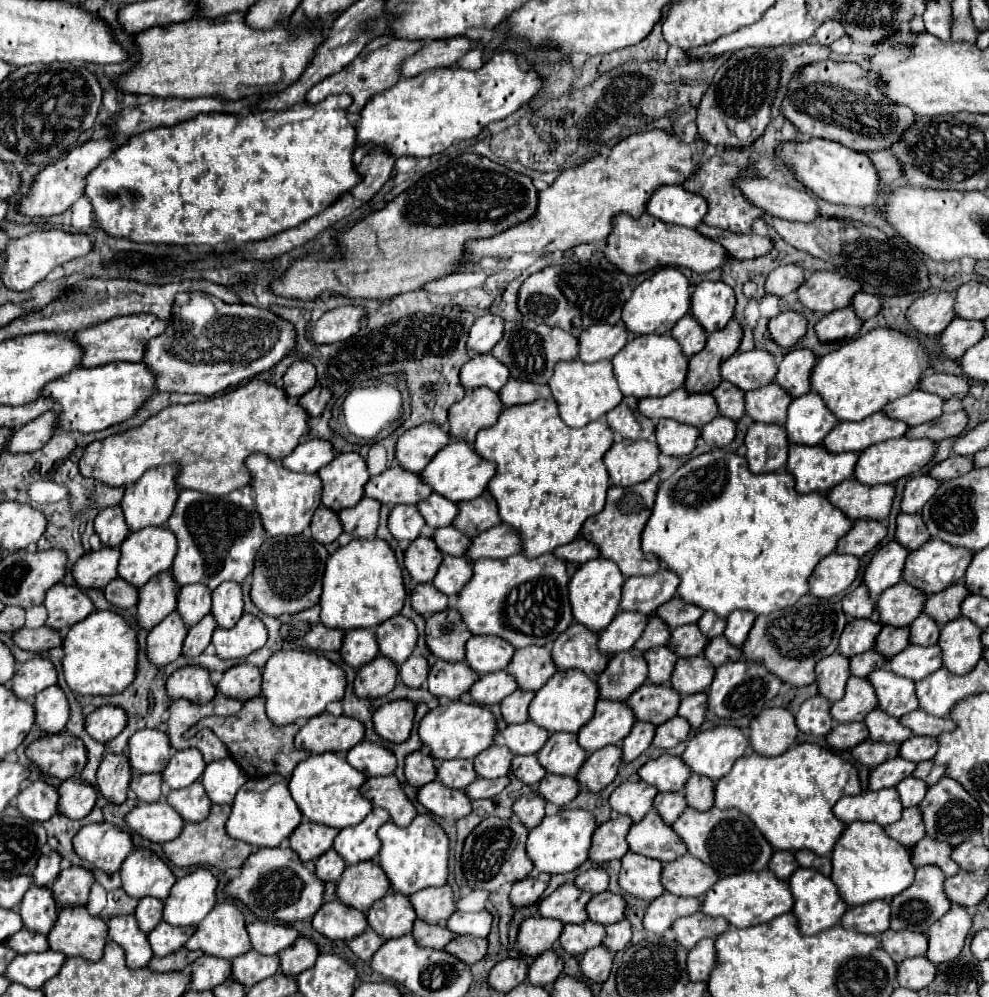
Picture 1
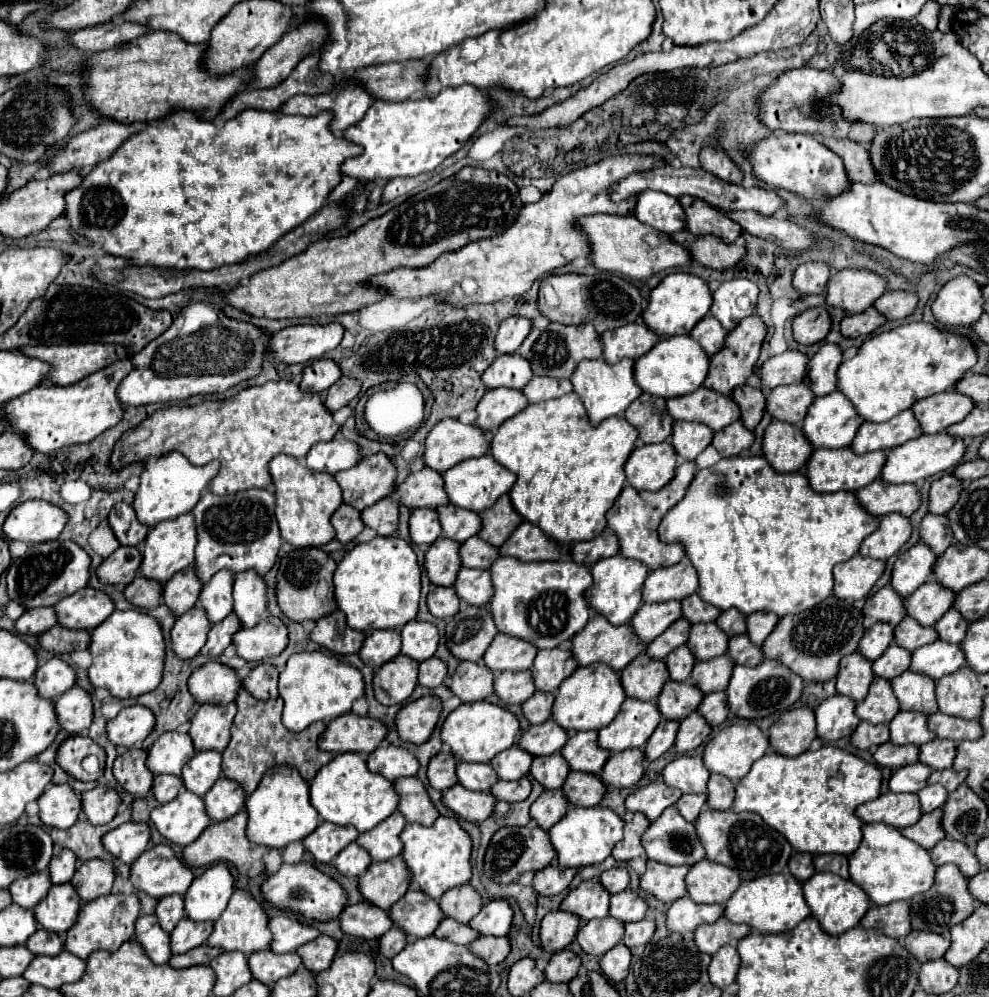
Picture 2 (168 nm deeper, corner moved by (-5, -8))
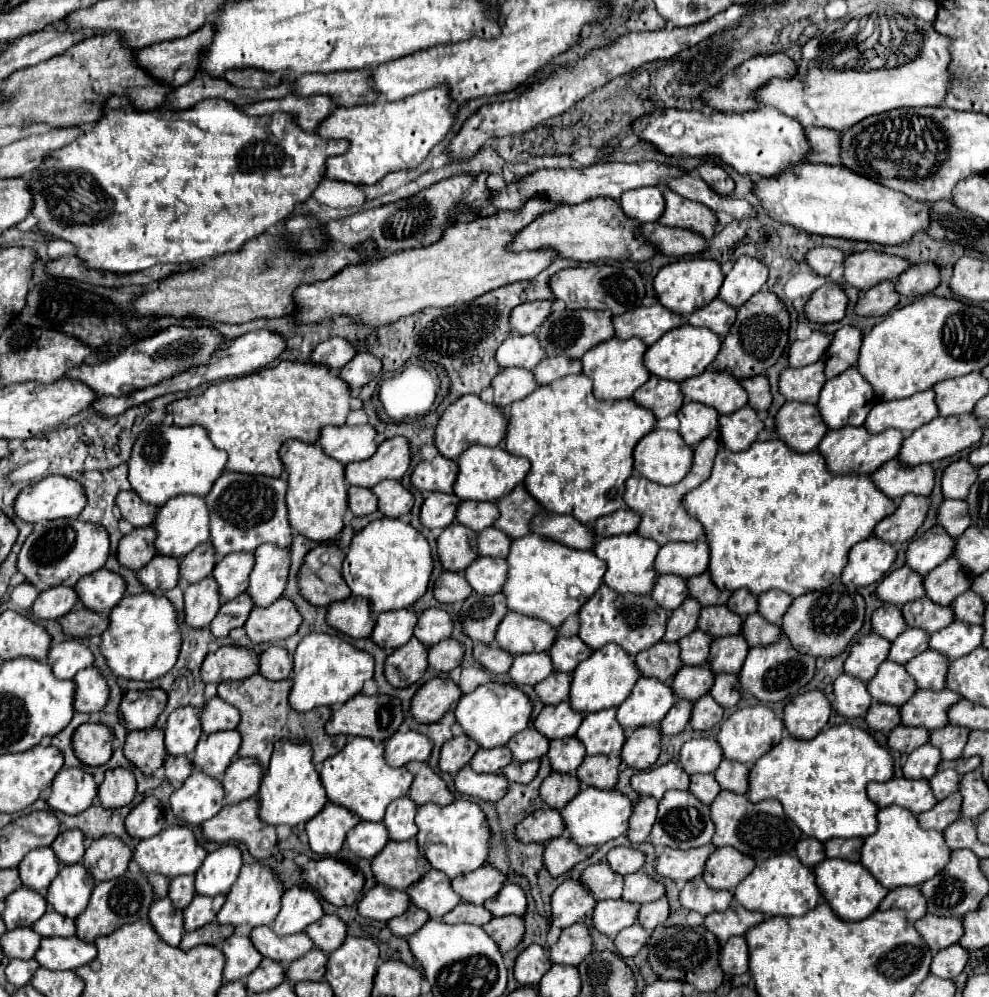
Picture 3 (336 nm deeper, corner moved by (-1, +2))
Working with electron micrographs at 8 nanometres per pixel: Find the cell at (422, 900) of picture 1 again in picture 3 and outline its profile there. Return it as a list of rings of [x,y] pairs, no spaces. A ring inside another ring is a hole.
[[[482,865],[480,869],[476,869],[472,873],[452,879],[452,889],[454,889],[454,893],[460,895],[460,899],[464,903],[482,905],[486,899],[492,899],[500,891],[504,879],[506,877],[502,873],[498,873],[494,867]]]

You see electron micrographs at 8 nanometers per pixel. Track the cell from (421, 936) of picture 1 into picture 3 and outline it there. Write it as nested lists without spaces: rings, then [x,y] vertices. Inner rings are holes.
[[[460,903],[442,917],[444,923],[472,923],[472,925],[484,925],[490,919],[492,915],[484,907],[470,905],[470,903]]]

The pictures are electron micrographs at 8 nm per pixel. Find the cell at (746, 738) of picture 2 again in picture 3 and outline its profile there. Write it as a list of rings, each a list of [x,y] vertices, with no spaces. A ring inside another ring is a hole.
[[[754,705],[754,707],[744,707],[744,709],[732,713],[728,719],[724,719],[716,733],[716,741],[722,747],[722,755],[726,759],[752,767],[758,757],[762,757],[770,747],[774,747],[774,743],[778,743],[782,739],[782,735],[784,735],[782,719],[778,719],[770,707]]]

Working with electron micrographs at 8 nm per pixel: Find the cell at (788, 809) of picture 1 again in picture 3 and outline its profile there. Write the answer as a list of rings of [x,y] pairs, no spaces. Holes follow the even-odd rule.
[[[844,723],[844,725],[834,725],[834,727],[830,727],[830,729],[822,731],[822,733],[818,733],[818,735],[816,735],[814,739],[810,739],[810,741],[806,741],[806,739],[796,741],[794,737],[788,737],[788,735],[786,735],[778,745],[774,745],[768,753],[764,753],[764,755],[754,763],[754,767],[752,767],[750,773],[748,773],[748,793],[746,793],[746,795],[748,795],[748,799],[750,799],[752,803],[758,803],[758,801],[762,801],[762,799],[778,799],[778,801],[782,803],[782,807],[784,807],[784,813],[790,815],[790,819],[794,821],[794,825],[796,825],[804,835],[808,835],[808,837],[814,837],[814,839],[818,839],[818,841],[828,841],[828,839],[834,839],[834,837],[852,839],[852,837],[868,837],[868,835],[872,835],[872,833],[876,831],[876,819],[874,819],[874,815],[878,813],[878,807],[868,803],[866,785],[868,785],[870,781],[888,781],[890,777],[892,777],[892,757],[890,757],[890,753],[888,753],[884,747],[880,747],[880,745],[870,737],[868,731]]]

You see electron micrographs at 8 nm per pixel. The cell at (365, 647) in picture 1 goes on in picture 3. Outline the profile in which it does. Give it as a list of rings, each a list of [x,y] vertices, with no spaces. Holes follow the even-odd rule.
[[[408,609],[380,613],[370,637],[382,649],[396,649],[412,637],[414,625],[416,613],[410,613]]]

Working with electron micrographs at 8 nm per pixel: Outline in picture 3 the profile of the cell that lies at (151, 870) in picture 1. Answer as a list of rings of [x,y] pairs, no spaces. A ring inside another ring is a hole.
[[[172,825],[164,831],[160,831],[158,835],[150,837],[150,839],[142,839],[136,847],[134,847],[134,855],[132,861],[138,863],[142,873],[160,873],[164,877],[178,877],[178,875],[194,875],[198,871],[198,867],[202,865],[204,857],[208,853],[204,851],[204,847],[194,839],[192,831],[184,825]]]

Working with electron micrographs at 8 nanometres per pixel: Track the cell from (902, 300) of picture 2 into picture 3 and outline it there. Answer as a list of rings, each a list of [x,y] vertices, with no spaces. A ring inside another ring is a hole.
[[[922,263],[908,267],[896,281],[896,293],[902,297],[928,295],[940,283],[940,269],[934,263]]]

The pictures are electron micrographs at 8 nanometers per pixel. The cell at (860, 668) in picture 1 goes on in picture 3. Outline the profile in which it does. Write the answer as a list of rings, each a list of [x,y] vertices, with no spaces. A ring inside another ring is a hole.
[[[906,629],[902,635],[892,641],[892,647],[888,651],[888,659],[894,663],[908,663],[908,659],[916,657],[918,653],[928,649],[928,635],[918,629]]]

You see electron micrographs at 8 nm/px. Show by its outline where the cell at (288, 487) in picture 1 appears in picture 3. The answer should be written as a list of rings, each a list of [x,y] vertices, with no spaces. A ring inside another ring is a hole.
[[[290,439],[280,447],[280,461],[288,475],[286,509],[290,527],[306,539],[318,543],[336,539],[344,527],[344,515],[348,511],[348,485],[344,481],[344,465],[326,457],[318,445],[302,443],[298,439]]]

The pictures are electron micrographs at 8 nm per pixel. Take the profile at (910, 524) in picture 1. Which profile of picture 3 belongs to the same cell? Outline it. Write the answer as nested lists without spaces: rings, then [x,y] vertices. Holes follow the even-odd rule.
[[[956,499],[942,501],[936,513],[936,521],[952,539],[958,539],[958,535],[962,535],[962,531],[966,531],[966,527],[970,525],[970,517],[966,515],[966,503]],[[958,519],[960,519],[960,531],[958,531]]]

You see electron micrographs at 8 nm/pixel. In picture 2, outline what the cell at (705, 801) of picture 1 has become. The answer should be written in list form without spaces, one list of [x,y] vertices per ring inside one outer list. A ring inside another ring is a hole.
[[[710,775],[708,781],[708,807],[710,809],[730,809],[734,805],[734,783],[722,775]]]

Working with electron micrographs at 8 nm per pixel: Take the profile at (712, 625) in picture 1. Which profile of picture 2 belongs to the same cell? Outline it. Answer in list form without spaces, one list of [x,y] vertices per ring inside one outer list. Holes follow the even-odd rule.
[[[728,609],[726,613],[722,613],[716,623],[732,637],[732,635],[740,635],[746,633],[746,617],[742,617],[742,613],[738,613],[738,609]]]

